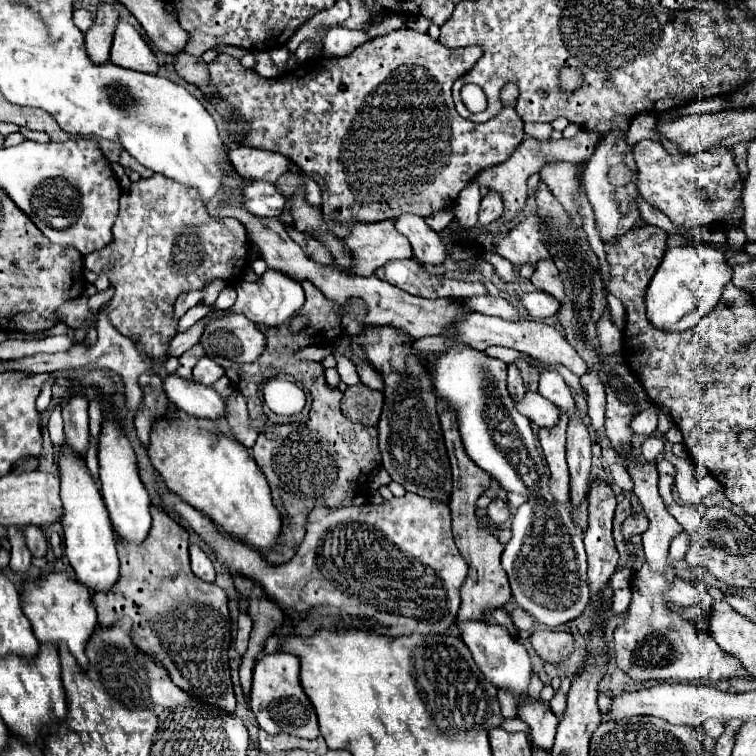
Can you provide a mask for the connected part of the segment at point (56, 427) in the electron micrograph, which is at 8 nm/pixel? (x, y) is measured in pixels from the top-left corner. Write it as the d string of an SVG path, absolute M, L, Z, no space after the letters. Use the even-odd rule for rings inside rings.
M56 402L54 408L52 408L52 414L50 414L50 420L48 420L48 432L50 432L50 438L54 442L54 448L60 450L62 444L64 444L64 430L62 430L62 402Z

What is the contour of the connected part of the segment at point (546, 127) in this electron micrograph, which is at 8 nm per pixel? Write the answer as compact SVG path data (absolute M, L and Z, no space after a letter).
M528 122L528 124L524 124L524 132L526 132L526 136L530 136L530 138L536 138L536 140L540 140L540 142L546 142L546 140L550 140L550 134L552 134L552 126L550 124L534 124L534 122Z

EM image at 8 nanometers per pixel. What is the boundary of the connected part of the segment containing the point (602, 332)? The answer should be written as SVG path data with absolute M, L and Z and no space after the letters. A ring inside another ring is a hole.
M606 314L598 322L598 338L602 344L602 356L622 350L622 332L608 320Z

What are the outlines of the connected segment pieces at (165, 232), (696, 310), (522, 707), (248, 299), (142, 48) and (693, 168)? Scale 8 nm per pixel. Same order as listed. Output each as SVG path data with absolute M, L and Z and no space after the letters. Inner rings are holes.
M154 174L154 176L150 176L150 178L140 178L140 180L132 182L130 188L122 194L122 198L120 198L120 214L118 214L116 224L114 224L114 242L108 244L108 246L101 250L86 255L84 257L84 267L86 266L86 269L92 270L97 274L102 270L110 270L108 278L110 278L110 284L114 286L114 296L112 296L112 302L110 302L110 312L108 312L108 316L110 316L112 326L114 326L118 332L122 332L124 336L128 336L128 338L132 338L132 340L140 340L140 344L142 344L142 348L148 352L148 356L166 362L166 360L168 360L170 342L172 342L174 334L178 332L178 330L176 330L176 328L178 328L178 320L174 320L174 302L176 302L176 298L178 298L182 292L202 290L204 286L208 286L208 284L210 284L212 280L216 280L216 278L226 278L226 280L234 278L238 252L244 252L244 256L248 254L248 236L246 236L246 230L244 230L244 226L242 226L240 222L234 222L234 220L220 220L220 222L216 222L216 220L212 220L210 214L206 212L206 206L202 204L202 198L200 198L200 194L198 194L196 188L184 186L184 184L174 182L174 180L168 180L168 178L164 178L162 174Z
M682 246L668 248L662 264L658 266L648 290L646 308L648 318L660 330L682 332L694 328L720 300L724 286L732 278L732 268L726 262L724 252L714 246Z
M524 698L524 702L518 702L518 718L522 718L530 730L532 730L532 742L542 748L550 750L554 744L556 728L558 728L558 718L550 710L550 706L542 700L534 698Z
M266 270L262 276L258 276L256 282L240 282L236 286L238 298L234 302L234 306L230 308L232 312L242 312L246 318L250 318L256 324L266 324L266 326L280 326L280 324L288 324L302 308L304 304L304 290L300 286L298 280L290 278L288 274L280 272L280 270Z
M120 22L116 28L110 60L122 68L130 68L146 74L158 72L158 60L152 48L142 38L142 34L128 22Z
M642 140L634 146L634 160L638 166L638 190L642 198L680 228L694 230L700 226L720 226L726 216L742 206L744 182L734 152L728 148L714 148L696 156L672 156L660 142Z

